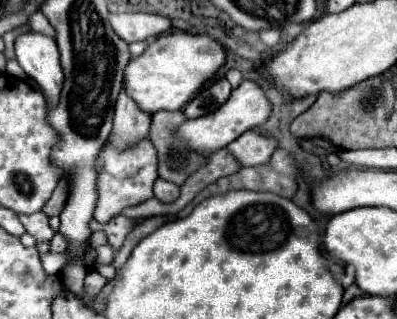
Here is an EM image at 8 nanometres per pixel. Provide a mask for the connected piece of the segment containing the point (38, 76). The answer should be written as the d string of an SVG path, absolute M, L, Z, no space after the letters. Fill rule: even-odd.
M26 31L16 37L16 59L26 75L42 87L48 105L54 105L60 99L60 89L64 85L56 41L52 37Z

